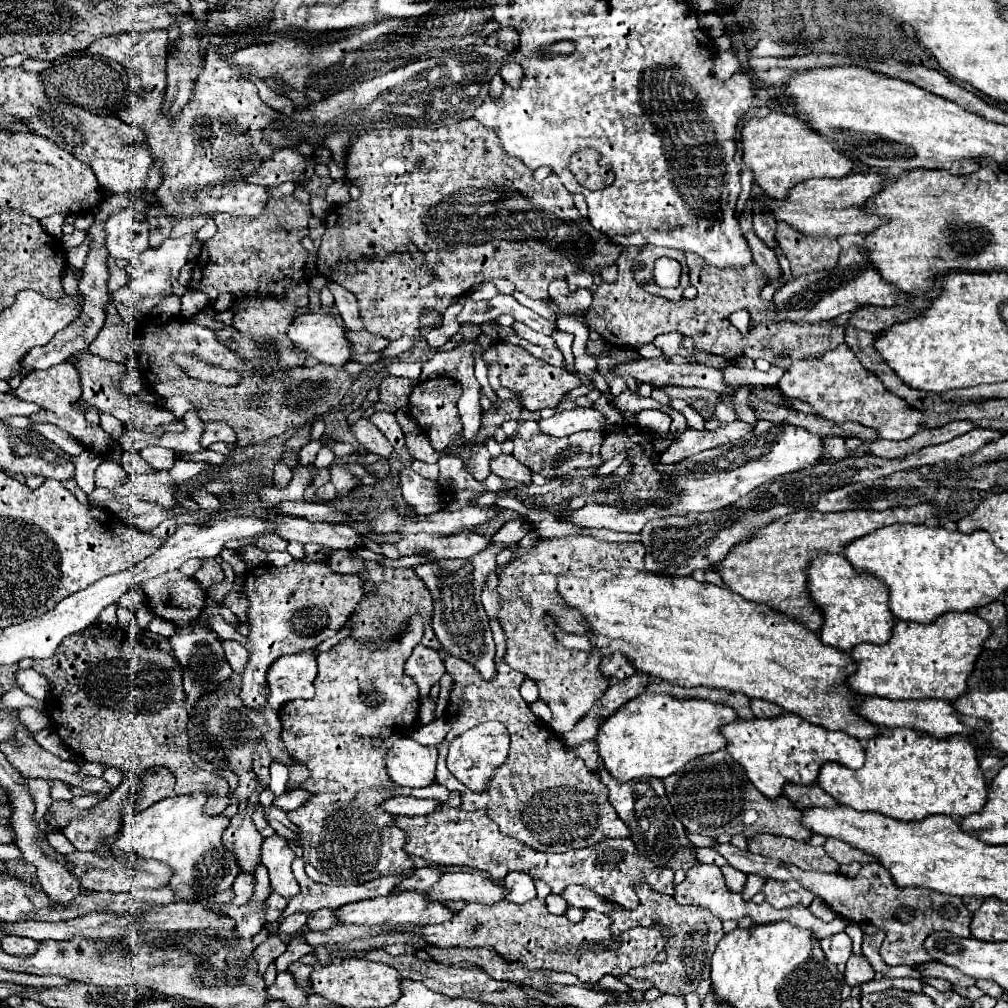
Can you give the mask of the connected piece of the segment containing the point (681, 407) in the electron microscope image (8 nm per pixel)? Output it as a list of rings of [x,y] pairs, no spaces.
[[[674,399],[671,400],[670,405],[685,416],[687,425],[689,427],[695,428],[697,430],[704,429],[704,419],[702,418],[702,416],[685,401],[683,401],[682,399]]]

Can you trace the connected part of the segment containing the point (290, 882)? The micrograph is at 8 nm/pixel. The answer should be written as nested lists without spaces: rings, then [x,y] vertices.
[[[273,833],[263,841],[261,847],[261,863],[269,869],[271,889],[287,899],[299,893],[299,883],[293,877],[291,863],[295,859],[295,851],[289,847],[287,839],[279,833]]]

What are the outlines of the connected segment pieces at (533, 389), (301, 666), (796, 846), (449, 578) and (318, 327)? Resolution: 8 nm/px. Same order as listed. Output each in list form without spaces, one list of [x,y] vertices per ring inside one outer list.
[[[497,341],[491,349],[483,354],[483,359],[487,366],[493,362],[501,365],[501,385],[515,391],[519,395],[519,399],[523,401],[523,407],[529,411],[557,407],[565,393],[569,393],[571,389],[581,385],[581,381],[575,375],[571,375],[569,371],[565,371],[561,367],[547,365],[547,363],[539,361],[537,357],[533,357],[529,351],[525,351],[517,345],[511,345],[507,341]]]
[[[311,651],[279,657],[269,673],[269,707],[275,711],[295,699],[311,699],[315,695],[315,655]]]
[[[757,833],[755,837],[747,839],[747,849],[751,853],[763,855],[763,857],[777,857],[781,861],[787,861],[799,869],[817,869],[835,873],[839,871],[839,863],[831,857],[827,857],[827,851],[823,847],[813,847],[803,841],[777,837],[771,833]]]
[[[513,519],[503,525],[490,539],[489,547],[477,553],[475,557],[444,559],[437,563],[423,563],[413,567],[433,597],[435,609],[433,609],[431,625],[439,643],[445,647],[447,653],[473,663],[485,679],[495,677],[495,663],[493,663],[495,643],[489,629],[489,617],[481,605],[481,587],[485,583],[485,577],[491,571],[495,571],[495,555],[504,547],[521,541],[527,533],[529,533],[529,523],[523,519]]]
[[[327,287],[321,289],[319,299],[321,299],[321,309],[317,313],[307,313],[307,315],[295,317],[293,325],[289,327],[289,339],[295,343],[295,347],[309,353],[309,357],[315,357],[315,359],[319,359],[321,363],[327,363],[327,365],[343,367],[345,361],[349,361],[353,357],[351,343],[347,341],[347,335],[345,335],[345,323],[343,323],[341,315],[337,313],[333,293]]]

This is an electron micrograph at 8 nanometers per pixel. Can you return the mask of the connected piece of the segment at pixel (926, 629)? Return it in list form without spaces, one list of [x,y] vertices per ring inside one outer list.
[[[945,613],[933,625],[897,621],[889,643],[857,645],[851,651],[851,657],[857,663],[857,671],[855,675],[849,677],[847,685],[851,687],[851,691],[855,689],[855,693],[859,695],[875,695],[885,699],[941,699],[953,703],[957,697],[965,693],[967,677],[971,675],[971,669],[975,669],[975,661],[991,633],[993,633],[991,625],[987,625],[975,613]]]

